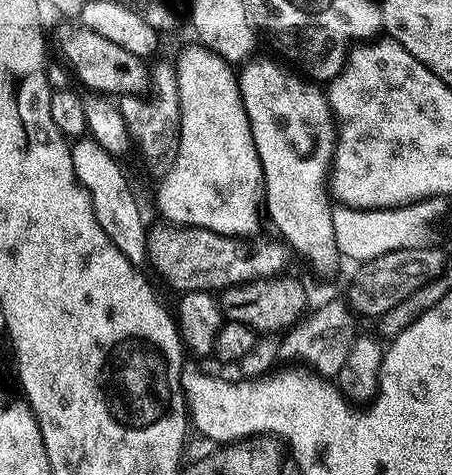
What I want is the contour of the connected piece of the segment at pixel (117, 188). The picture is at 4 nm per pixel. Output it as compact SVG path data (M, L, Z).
M83 137L70 147L70 156L78 184L90 195L90 204L96 213L96 221L100 221L100 229L128 257L128 261L135 265L147 262L146 257L146 232L148 223L142 220L142 211L138 208L138 201L134 191L122 172L119 160L114 155L106 152L91 137Z

